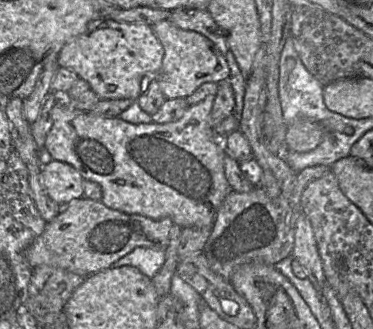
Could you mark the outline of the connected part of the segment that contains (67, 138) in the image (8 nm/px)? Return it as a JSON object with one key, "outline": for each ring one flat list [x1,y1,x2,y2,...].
{"outline":[[209,95,201,102,189,105,180,119,164,124,154,122,132,124,120,119,120,117,105,118,95,116,86,111,73,109,65,101,60,100,51,108,52,126,47,133,44,147,52,160,61,161,71,165,80,173,84,180,99,184,102,189,101,202,110,209,129,215,141,215,153,220,170,218,173,224,176,224,181,228,213,226,220,206,225,198,233,191,224,172,224,158,226,151,222,141,220,141,215,135,210,123,210,113,214,98,215,95]]}

